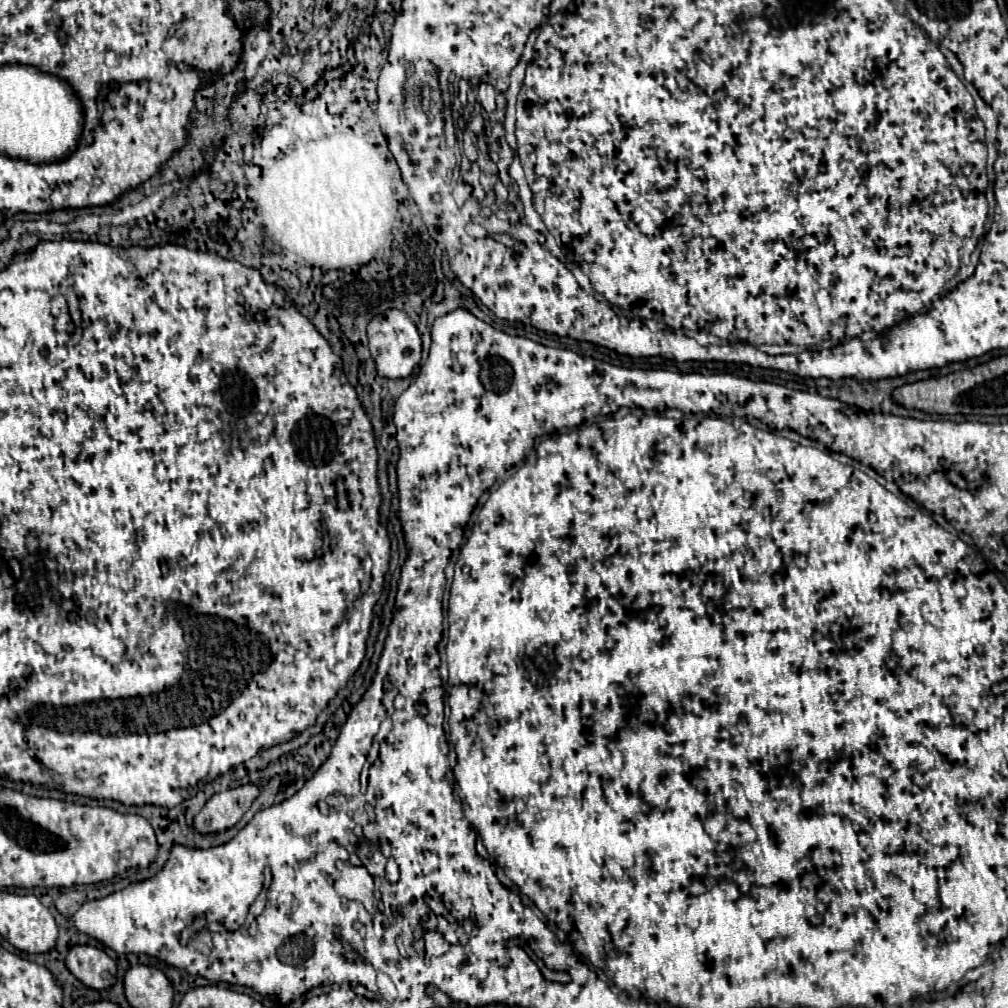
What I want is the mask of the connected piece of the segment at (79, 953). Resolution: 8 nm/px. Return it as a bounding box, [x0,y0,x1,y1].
[66,946,116,988]

